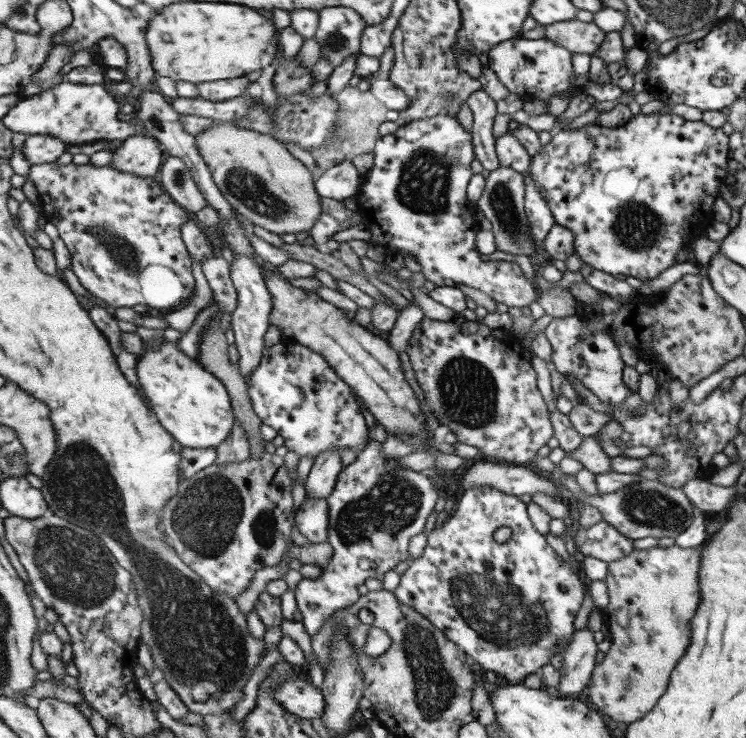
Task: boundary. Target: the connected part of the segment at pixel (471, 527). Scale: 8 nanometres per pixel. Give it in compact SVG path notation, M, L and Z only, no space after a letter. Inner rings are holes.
M481 485L467 489L467 491L458 495L456 504L452 513L448 517L448 521L439 529L433 530L428 534L428 545L421 557L409 561L409 568L402 574L402 581L399 587L395 589L395 594L399 598L399 602L403 602L405 606L411 606L415 610L424 614L435 626L442 630L451 642L455 642L469 658L485 670L485 672L502 675L507 681L515 684L522 683L529 674L533 672L539 673L542 668L549 664L551 657L559 654L559 643L572 639L576 632L573 628L575 616L581 610L583 602L585 602L585 586L587 582L584 579L581 570L580 559L567 563L563 558L553 550L553 546L547 544L545 535L535 530L535 526L531 523L529 506L523 500L515 495L510 495L495 489L489 485ZM501 527L509 527L513 532L509 541L505 543L495 542L495 532Z

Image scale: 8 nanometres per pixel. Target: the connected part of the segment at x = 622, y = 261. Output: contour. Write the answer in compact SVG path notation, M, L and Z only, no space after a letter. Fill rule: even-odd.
M671 112L658 114L636 114L625 122L625 126L607 128L599 124L587 124L577 129L555 130L550 142L543 150L532 157L530 166L536 184L539 186L547 205L555 215L555 220L570 228L575 233L575 254L586 264L613 276L632 276L641 280L653 280L668 266L675 264L675 255L686 242L701 234L712 222L711 206L719 195L718 188L727 171L727 155L729 152L729 136L721 128L711 128L701 121L685 120Z

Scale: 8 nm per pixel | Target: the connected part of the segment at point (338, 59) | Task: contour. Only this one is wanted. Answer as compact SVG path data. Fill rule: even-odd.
M323 7L315 36L322 45L322 57L329 57L335 66L341 66L347 57L359 54L362 37L368 27L365 17L355 7Z

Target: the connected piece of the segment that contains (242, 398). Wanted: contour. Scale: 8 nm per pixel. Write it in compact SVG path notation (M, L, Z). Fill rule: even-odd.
M221 313L215 320L213 320L213 322L211 322L211 326L207 328L207 332L203 334L201 357L199 360L200 362L203 362L207 370L215 374L216 378L219 378L223 383L226 383L226 388L231 396L238 422L243 426L244 431L247 432L247 436L249 436L248 440L251 450L250 459L259 459L263 457L263 454L265 453L265 444L267 444L267 440L265 440L263 434L261 434L261 424L264 423L255 413L250 395L248 394L248 383L244 380L243 374L241 374L239 363L235 364L235 362L231 362L230 345L227 344L227 338L225 338L225 330L222 330L219 327L220 318Z

